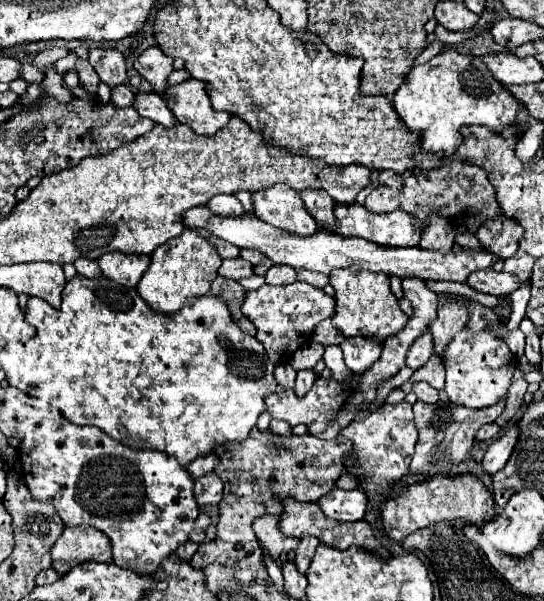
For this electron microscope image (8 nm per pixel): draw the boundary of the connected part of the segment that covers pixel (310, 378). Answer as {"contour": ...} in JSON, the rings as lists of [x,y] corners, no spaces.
{"contour":[[[301,370],[301,372],[297,372],[295,394],[297,394],[299,398],[303,398],[303,396],[311,390],[313,382],[315,382],[315,372],[313,372],[313,370]]]}

